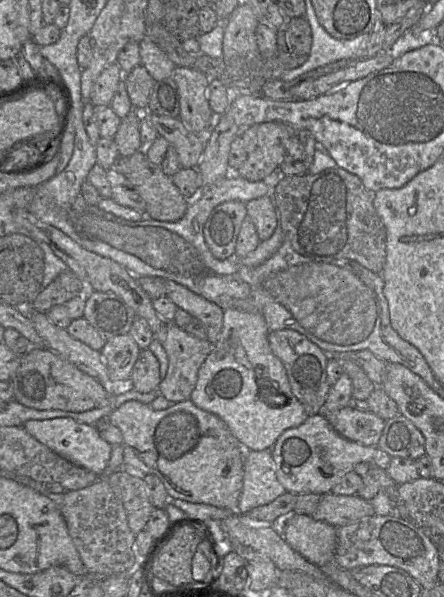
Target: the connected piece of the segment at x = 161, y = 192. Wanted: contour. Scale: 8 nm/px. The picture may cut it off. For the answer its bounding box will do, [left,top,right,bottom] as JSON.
[126,150,189,222]

